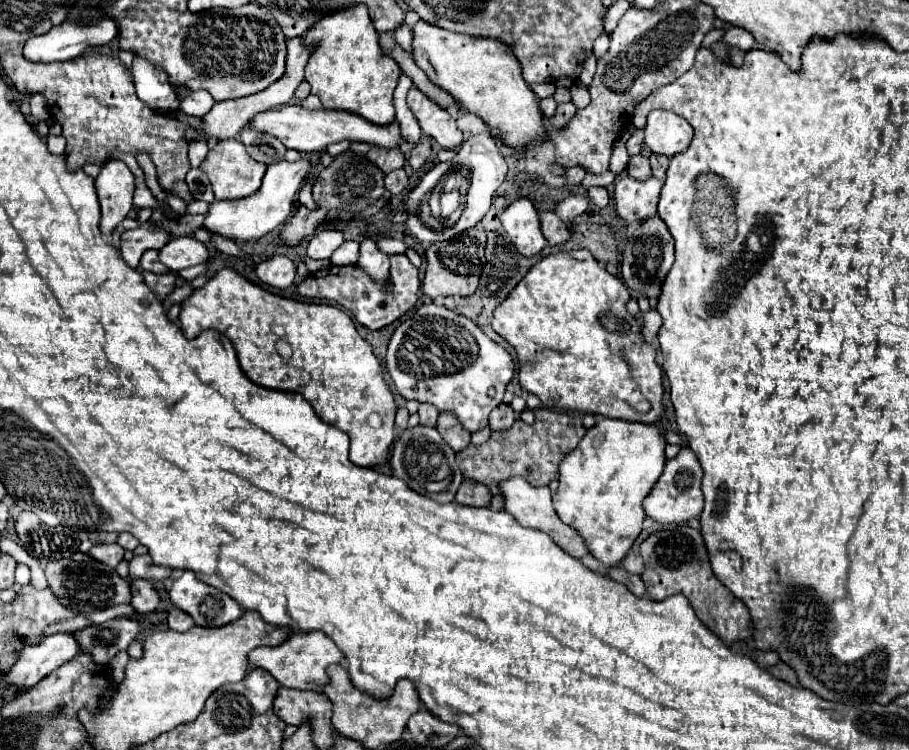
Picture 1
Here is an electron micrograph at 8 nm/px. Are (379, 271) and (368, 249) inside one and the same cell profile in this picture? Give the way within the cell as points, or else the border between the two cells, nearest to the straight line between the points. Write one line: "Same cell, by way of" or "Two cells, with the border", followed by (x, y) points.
Same cell, by way of (363, 253)

